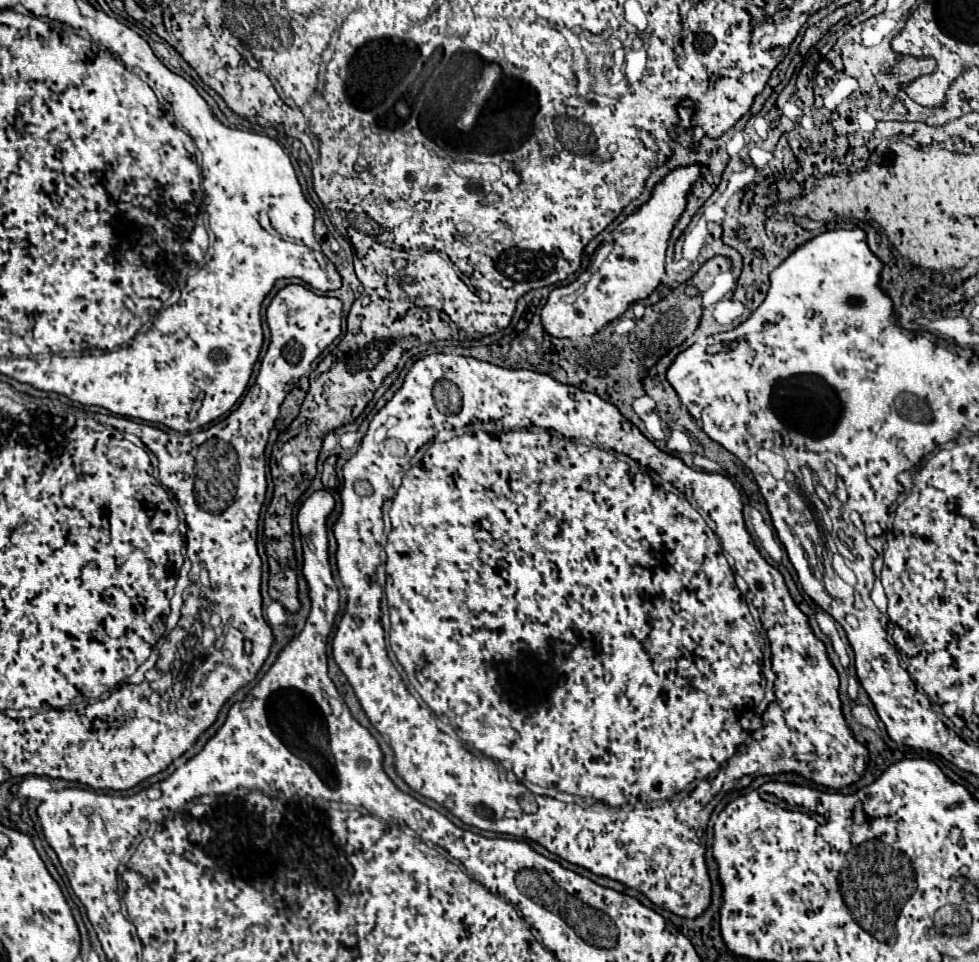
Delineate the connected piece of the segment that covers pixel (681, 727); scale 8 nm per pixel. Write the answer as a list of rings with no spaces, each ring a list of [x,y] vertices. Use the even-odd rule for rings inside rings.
[[[431,354],[431,356],[425,356],[425,358],[421,358],[421,360],[417,360],[417,362],[415,362],[415,364],[413,364],[413,368],[411,368],[411,370],[409,370],[409,374],[407,374],[407,376],[405,376],[405,382],[403,382],[403,386],[401,386],[401,390],[399,390],[399,392],[397,392],[397,394],[395,394],[395,396],[393,396],[393,398],[391,398],[391,400],[389,400],[389,402],[387,402],[387,404],[385,404],[385,408],[383,408],[383,410],[381,410],[381,412],[379,412],[379,414],[377,414],[377,416],[375,416],[375,418],[373,418],[373,420],[371,420],[371,426],[369,426],[369,430],[367,430],[367,434],[365,434],[365,438],[363,438],[363,444],[361,444],[361,448],[359,448],[359,450],[357,450],[357,454],[355,454],[355,456],[353,456],[353,458],[351,458],[351,460],[349,460],[349,462],[347,462],[347,464],[345,464],[345,468],[343,468],[343,476],[345,476],[345,486],[343,486],[343,492],[341,492],[341,502],[343,502],[343,510],[341,510],[341,516],[339,516],[339,520],[337,520],[337,522],[335,522],[335,526],[333,526],[333,532],[335,532],[335,538],[337,538],[337,544],[339,544],[339,548],[337,548],[337,566],[339,566],[339,578],[341,578],[341,582],[343,582],[343,586],[345,586],[345,590],[347,590],[347,610],[345,610],[345,614],[343,614],[343,618],[341,618],[341,622],[339,622],[339,626],[337,626],[337,632],[335,632],[335,633],[334,633],[334,637],[333,637],[333,658],[335,658],[335,662],[337,662],[337,666],[339,666],[339,668],[341,668],[341,672],[343,672],[343,674],[345,674],[345,676],[347,676],[347,680],[349,680],[349,684],[351,684],[351,688],[353,688],[353,692],[355,692],[355,696],[357,696],[357,698],[359,698],[359,702],[361,702],[361,706],[363,706],[363,710],[365,710],[365,714],[367,714],[367,718],[369,718],[369,720],[371,720],[371,724],[373,724],[373,726],[375,726],[375,728],[377,728],[377,730],[379,730],[379,732],[381,732],[381,734],[383,734],[383,736],[387,736],[387,738],[389,738],[389,744],[391,744],[391,748],[393,748],[393,752],[395,752],[395,768],[397,768],[397,774],[399,774],[399,776],[401,776],[401,778],[403,778],[403,780],[405,780],[405,782],[407,782],[407,786],[409,786],[409,788],[411,788],[411,790],[415,790],[415,792],[419,792],[419,794],[421,794],[421,796],[425,796],[425,798],[431,798],[431,800],[435,800],[435,802],[437,802],[437,804],[441,804],[441,806],[445,806],[445,808],[447,808],[447,810],[449,810],[449,812],[451,812],[451,814],[453,814],[453,816],[457,816],[457,818],[459,818],[459,820],[461,820],[461,822],[463,822],[463,824],[467,824],[467,826],[475,826],[475,828],[479,828],[479,830],[487,830],[487,832],[499,832],[499,834],[511,834],[511,836],[517,836],[517,838],[525,838],[525,840],[533,840],[533,842],[537,842],[537,844],[541,844],[541,846],[545,846],[545,848],[547,848],[547,850],[549,850],[549,852],[553,852],[553,854],[557,854],[557,856],[561,856],[561,858],[563,858],[563,860],[567,860],[567,862],[571,862],[571,864],[577,864],[577,866],[581,866],[581,868],[587,868],[587,870],[591,870],[591,872],[593,872],[593,874],[597,874],[597,876],[607,876],[607,878],[611,878],[611,880],[619,880],[619,882],[623,882],[623,884],[625,884],[625,886],[629,886],[629,888],[637,888],[637,890],[639,890],[639,892],[643,892],[643,894],[645,894],[645,896],[647,896],[647,898],[649,898],[649,900],[651,900],[651,902],[653,902],[653,904],[655,904],[655,906],[665,906],[665,910],[669,910],[669,912],[673,912],[673,914],[677,914],[677,916],[683,916],[683,918],[697,918],[697,916],[701,916],[701,914],[703,914],[703,912],[705,912],[705,910],[707,910],[707,906],[709,906],[709,902],[711,902],[711,882],[709,882],[709,874],[707,874],[707,866],[705,866],[705,858],[703,858],[703,854],[705,854],[705,840],[703,840],[703,834],[705,834],[705,828],[707,828],[707,822],[709,822],[709,816],[711,816],[711,812],[713,812],[713,808],[715,808],[715,806],[717,806],[717,804],[719,804],[719,802],[721,802],[721,800],[723,800],[723,798],[725,798],[725,796],[727,796],[727,794],[729,794],[729,792],[733,792],[733,790],[741,790],[741,788],[745,788],[745,786],[749,786],[749,784],[751,784],[751,780],[753,780],[753,778],[755,778],[755,776],[761,776],[761,774],[779,774],[779,772],[797,772],[797,774],[801,774],[801,776],[805,776],[805,778],[807,778],[807,780],[813,780],[813,782],[817,782],[817,784],[821,784],[821,786],[827,786],[827,788],[835,788],[835,790],[837,790],[837,788],[843,788],[843,786],[849,786],[849,784],[853,784],[853,782],[857,782],[857,780],[859,780],[859,774],[855,774],[855,770],[853,770],[853,762],[855,762],[855,758],[857,758],[857,756],[859,756],[859,754],[867,754],[867,748],[865,748],[865,746],[863,746],[863,744],[859,744],[859,742],[857,742],[857,740],[855,740],[855,738],[853,738],[853,736],[851,736],[851,732],[849,732],[849,730],[847,730],[847,728],[849,728],[849,726],[847,726],[847,722],[845,722],[845,716],[843,716],[843,712],[841,712],[841,700],[839,700],[839,676],[837,676],[837,672],[835,672],[835,668],[833,668],[833,666],[831,666],[831,662],[829,662],[829,658],[827,658],[827,650],[825,650],[825,644],[823,644],[823,642],[821,642],[821,640],[817,640],[817,638],[815,638],[815,634],[813,634],[813,632],[811,632],[811,628],[809,628],[809,622],[807,622],[807,616],[805,616],[805,614],[803,614],[803,612],[801,612],[801,610],[799,610],[799,608],[797,608],[797,604],[795,604],[795,602],[793,602],[793,598],[791,598],[791,594],[789,594],[789,590],[787,590],[787,586],[785,586],[785,580],[783,580],[783,576],[781,576],[781,574],[779,574],[779,570],[775,570],[775,568],[773,568],[773,566],[771,566],[771,564],[767,564],[767,562],[765,562],[765,558],[763,558],[763,556],[761,556],[761,554],[759,554],[759,550],[757,550],[757,546],[755,546],[755,544],[753,544],[753,540],[751,540],[751,534],[749,534],[749,532],[747,532],[747,528],[745,528],[745,522],[743,522],[743,502],[741,502],[741,494],[739,494],[739,492],[737,492],[737,488],[735,488],[735,486],[733,486],[733,482],[731,482],[731,480],[729,480],[729,478],[727,478],[727,476],[721,476],[721,474],[707,474],[707,472],[699,472],[699,470],[691,470],[691,468],[689,468],[689,466],[685,466],[685,464],[683,464],[683,460],[681,460],[681,458],[677,458],[677,456],[673,456],[673,454],[667,454],[667,452],[663,452],[663,450],[659,450],[659,448],[657,448],[657,446],[655,446],[655,444],[653,444],[653,442],[651,442],[651,440],[647,440],[647,438],[645,438],[645,436],[643,436],[643,434],[641,434],[641,432],[639,432],[639,430],[637,430],[637,428],[635,428],[635,426],[631,426],[631,424],[627,424],[627,422],[625,422],[625,418],[623,418],[623,416],[621,416],[621,412],[619,412],[619,410],[617,410],[617,408],[615,408],[615,406],[613,406],[613,404],[609,404],[609,402],[605,402],[605,400],[603,400],[603,398],[599,398],[599,396],[597,396],[597,394],[591,394],[591,392],[583,392],[583,390],[579,390],[579,388],[575,388],[575,386],[567,386],[567,384],[561,384],[561,382],[557,382],[557,380],[553,380],[553,378],[551,378],[551,376],[547,376],[547,374],[539,374],[539,372],[531,372],[531,370],[505,370],[505,368],[499,368],[499,366],[493,366],[493,364],[489,364],[489,362],[481,362],[481,360],[475,360],[475,358],[465,358],[465,356],[453,356],[453,354]],[[485,422],[493,422],[493,424],[495,424],[495,430],[493,430],[493,432],[485,432],[485,430],[483,430],[483,424],[485,424]],[[441,430],[453,430],[453,432],[457,432],[457,434],[459,434],[459,436],[453,436],[453,438],[451,438],[451,440],[447,440],[447,442],[437,442],[437,440],[435,440],[435,436],[437,436],[437,434],[439,434],[439,432],[441,432]],[[383,438],[397,438],[397,440],[403,440],[403,442],[405,442],[405,446],[407,446],[407,454],[405,454],[405,456],[403,456],[403,458],[397,458],[397,456],[391,456],[391,454],[389,454],[389,452],[387,452],[387,450],[385,450],[385,446],[383,446]],[[617,456],[627,456],[627,458],[631,458],[631,460],[635,460],[635,462],[637,462],[637,470],[635,470],[635,468],[631,468],[631,466],[629,466],[629,464],[627,464],[627,462],[621,462],[621,460],[619,460],[619,458],[617,458]],[[415,460],[421,460],[421,464],[419,464],[419,466],[413,466],[413,468],[411,468],[411,470],[409,470],[409,466],[411,466],[411,464],[413,464],[413,462],[415,462]],[[355,480],[367,480],[367,482],[369,482],[369,484],[371,484],[371,486],[372,486],[372,487],[373,487],[373,493],[372,493],[372,494],[371,494],[371,495],[370,495],[370,496],[364,496],[364,497],[363,497],[363,496],[359,496],[359,494],[355,494],[355,490],[353,490],[353,484],[355,484]],[[663,480],[665,480],[665,482],[671,482],[671,484],[673,484],[673,486],[675,486],[675,488],[677,488],[677,490],[679,490],[679,492],[683,492],[683,494],[675,494],[675,492],[669,492],[669,490],[665,490],[665,488],[663,488]],[[387,498],[393,498],[393,532],[391,532],[391,534],[389,534],[389,542],[387,542],[387,548],[385,548],[385,550],[387,550],[387,584],[385,584],[385,590],[383,590],[383,586],[384,586],[384,582],[383,582],[383,584],[382,584],[382,586],[381,586],[381,582],[379,582],[379,568],[381,568],[381,570],[383,570],[383,568],[385,568],[385,550],[383,550],[383,544],[381,544],[381,538],[383,538],[383,522],[381,522],[381,512],[383,512],[383,510],[381,510],[381,508],[383,508],[383,502],[385,502],[385,500],[387,500]],[[689,500],[691,500],[691,502],[695,502],[695,506],[697,506],[697,508],[699,508],[699,510],[703,510],[703,512],[707,512],[707,514],[709,514],[709,516],[704,516],[704,517],[705,517],[705,518],[704,518],[704,520],[703,520],[703,518],[701,518],[701,514],[699,514],[699,512],[697,512],[697,508],[695,508],[695,506],[693,506],[693,504],[691,504],[691,502],[689,502]],[[716,524],[717,524],[717,536],[719,536],[719,542],[721,542],[721,546],[723,546],[723,548],[725,548],[725,550],[727,550],[727,552],[729,552],[729,554],[731,554],[731,556],[733,556],[733,558],[735,558],[735,566],[733,566],[733,565],[734,565],[734,559],[733,559],[733,558],[732,558],[732,557],[731,557],[731,556],[729,556],[729,555],[728,555],[728,554],[726,554],[726,553],[723,553],[723,555],[724,555],[724,556],[725,556],[725,557],[726,557],[726,559],[727,559],[727,560],[725,560],[725,558],[723,558],[723,556],[721,556],[721,554],[719,554],[719,550],[717,550],[717,548],[715,548],[715,546],[717,546],[717,544],[713,544],[713,536],[715,536],[715,534],[713,534],[713,532],[716,532]],[[727,561],[728,561],[728,563],[729,563],[729,565],[730,565],[730,566],[731,566],[731,567],[733,567],[733,570],[735,570],[735,572],[737,572],[737,574],[739,574],[739,576],[735,576],[735,582],[733,582],[733,570],[731,570],[731,568],[729,568],[729,566],[717,566],[717,564],[727,564]],[[748,586],[749,586],[749,596],[751,596],[751,601],[748,601],[748,602],[745,602],[745,600],[743,600],[743,596],[744,596],[744,598],[745,598],[745,599],[747,599],[747,598],[746,598],[746,593],[747,593],[747,590],[748,590]],[[383,628],[384,628],[384,629],[385,629],[385,631],[387,631],[387,632],[386,632],[386,633],[387,633],[387,635],[388,635],[388,634],[389,634],[389,632],[388,632],[388,631],[390,631],[390,628],[391,628],[391,648],[393,648],[393,652],[395,652],[395,654],[394,654],[394,653],[393,653],[393,652],[392,652],[392,651],[391,651],[391,650],[390,650],[390,651],[389,651],[389,656],[390,656],[390,659],[391,659],[391,660],[389,660],[389,656],[387,656],[387,648],[385,648],[385,632],[383,632]],[[767,638],[769,638],[769,644],[771,644],[771,654],[764,654],[764,660],[763,660],[763,648],[765,648],[765,644],[766,644],[766,645],[767,645],[767,646],[768,646],[768,645],[769,645],[769,644],[768,644],[768,639],[767,639]],[[397,660],[399,660],[399,662],[401,662],[401,664],[403,664],[403,668],[405,668],[405,670],[407,670],[407,674],[409,674],[409,680],[411,680],[411,684],[413,684],[413,686],[415,686],[415,690],[417,690],[417,692],[419,692],[419,694],[421,694],[421,697],[420,697],[420,696],[419,696],[419,694],[417,694],[417,692],[416,692],[416,691],[415,691],[415,690],[414,690],[414,688],[413,688],[413,687],[412,687],[412,686],[411,686],[411,685],[410,685],[410,684],[409,684],[409,685],[408,685],[408,688],[409,688],[409,690],[410,690],[410,692],[411,692],[411,693],[412,693],[412,694],[414,694],[414,696],[415,696],[415,698],[416,698],[416,699],[417,699],[417,700],[418,700],[418,702],[417,702],[417,700],[415,700],[415,698],[413,698],[413,696],[411,696],[411,694],[409,694],[409,690],[407,690],[407,686],[405,686],[405,682],[403,682],[403,679],[404,679],[404,680],[405,680],[405,681],[406,681],[406,682],[407,682],[407,681],[408,681],[408,676],[407,676],[407,674],[406,674],[406,673],[405,673],[405,671],[404,671],[404,669],[403,669],[403,668],[402,668],[402,666],[401,666],[401,665],[400,665],[400,663],[399,663],[399,662],[398,662],[398,661],[397,661]],[[422,698],[423,698],[423,700],[425,700],[425,702],[427,702],[427,706],[429,706],[429,708],[431,708],[431,710],[433,710],[433,712],[435,712],[435,714],[439,714],[439,718],[441,718],[441,720],[445,720],[445,722],[447,722],[447,724],[451,724],[451,726],[453,726],[453,728],[455,728],[455,730],[457,730],[457,734],[459,734],[459,738],[461,738],[461,740],[463,740],[463,742],[461,742],[461,740],[457,740],[457,738],[451,738],[451,736],[447,736],[447,734],[445,734],[445,732],[443,732],[443,730],[439,730],[439,728],[437,728],[437,724],[435,724],[435,716],[433,716],[433,714],[431,714],[431,710],[429,710],[429,708],[421,708],[421,706],[422,706],[422,707],[426,707],[426,703],[425,703],[425,702],[424,702],[424,701],[423,701],[423,700],[422,700]],[[755,710],[765,710],[765,714],[763,714],[763,728],[759,728],[759,730],[755,730],[755,732],[753,732],[753,742],[745,742],[745,740],[747,740],[747,736],[749,736],[749,722],[751,722],[751,718],[753,718],[753,714],[755,714]],[[843,730],[845,730],[845,734],[847,734],[847,732],[849,732],[849,736],[847,736],[847,738],[845,738],[845,740],[839,740],[839,732],[843,732]],[[701,742],[725,742],[725,744],[723,744],[723,746],[717,746],[717,748],[713,748],[713,750],[705,750],[705,752],[703,752],[703,744],[701,744]],[[465,744],[467,744],[467,746],[471,746],[471,748],[475,748],[475,750],[479,750],[479,752],[481,752],[481,754],[485,754],[485,756],[487,756],[487,758],[479,758],[479,756],[473,756],[473,754],[471,754],[471,752],[469,752],[469,750],[467,750],[467,748],[465,748]],[[501,764],[503,764],[503,766],[505,766],[505,768],[507,768],[507,770],[513,770],[513,772],[515,772],[515,776],[517,776],[517,778],[519,778],[519,780],[521,780],[521,782],[533,782],[533,784],[539,784],[539,786],[543,786],[543,788],[557,788],[557,790],[561,790],[561,792],[567,792],[567,794],[573,794],[573,796],[579,796],[579,798],[593,798],[593,800],[597,800],[597,804],[583,804],[583,802],[581,802],[581,804],[579,804],[579,808],[577,808],[577,802],[573,802],[573,804],[565,804],[565,802],[559,802],[559,800],[555,800],[555,798],[551,798],[551,796],[537,796],[537,804],[539,804],[539,810],[537,810],[537,814],[525,814],[525,812],[523,812],[523,810],[521,810],[521,808],[519,808],[519,802],[517,802],[517,798],[519,798],[519,792],[517,792],[517,790],[515,790],[515,788],[513,788],[513,786],[509,786],[509,780],[507,780],[507,770],[505,770],[505,768],[503,768],[503,766],[501,766]],[[695,780],[699,780],[699,782],[697,782],[697,786],[695,786],[695,790],[691,790],[691,792],[685,792],[685,786],[687,786],[687,784],[691,784],[691,782],[695,782]]]

